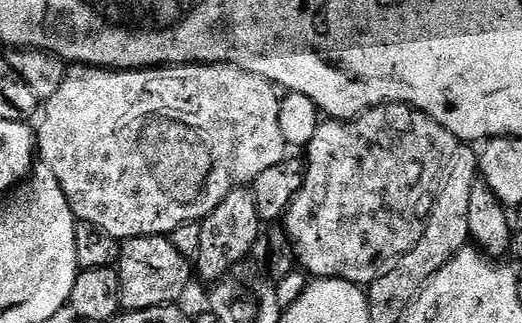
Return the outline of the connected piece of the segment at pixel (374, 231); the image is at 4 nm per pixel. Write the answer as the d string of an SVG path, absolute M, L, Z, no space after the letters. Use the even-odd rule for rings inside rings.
M381 103L348 121L326 118L304 152L303 189L295 193L283 220L286 233L297 239L296 266L314 280L374 283L393 260L415 249L423 237L425 220L458 145L458 139L443 125L405 103Z

